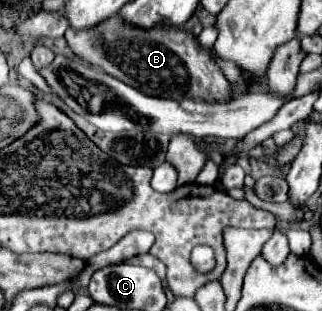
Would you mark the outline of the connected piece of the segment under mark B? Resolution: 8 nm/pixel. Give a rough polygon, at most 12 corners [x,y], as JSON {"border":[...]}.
{"border":[[109,18],[69,48],[147,96],[208,103],[231,84],[185,30]]}

